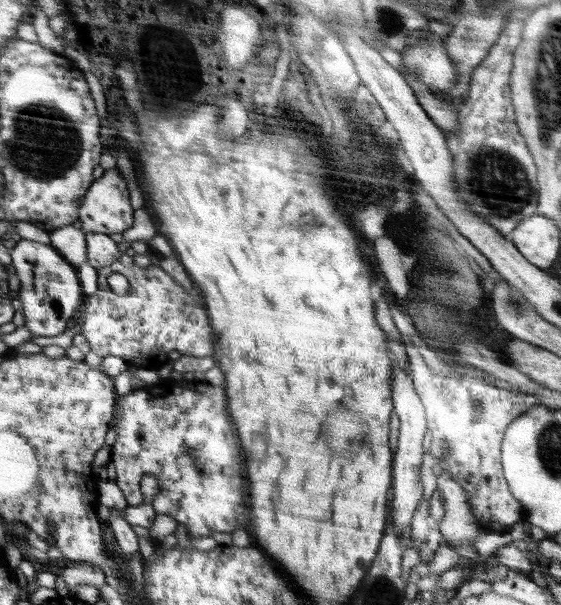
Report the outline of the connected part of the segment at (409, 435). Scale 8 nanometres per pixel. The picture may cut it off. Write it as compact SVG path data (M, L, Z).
M393 367L392 378L391 399L395 415L398 415L400 419L400 426L398 429L398 448L394 453L394 464L392 465L392 491L394 498L391 503L391 517L393 525L395 525L395 533L397 533L400 539L405 529L411 529L414 511L422 499L423 486L420 480L420 473L421 458L423 457L423 453L425 453L422 443L425 434L428 433L428 427L424 405L415 392L410 374L402 368Z

